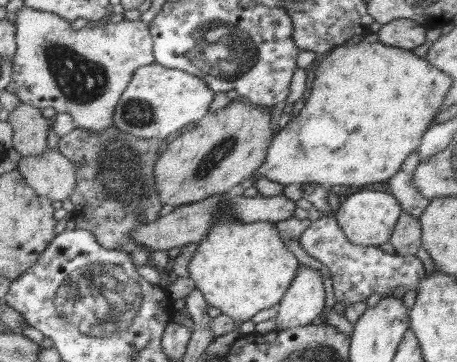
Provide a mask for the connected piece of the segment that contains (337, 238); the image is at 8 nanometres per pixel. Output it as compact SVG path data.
M323 216L311 221L299 235L298 242L307 256L315 258L329 270L335 300L343 302L345 306L365 302L371 294L394 295L392 290L397 286L415 290L417 283L425 274L421 261L414 255L387 254L375 246L349 243L337 226L336 220L331 216Z

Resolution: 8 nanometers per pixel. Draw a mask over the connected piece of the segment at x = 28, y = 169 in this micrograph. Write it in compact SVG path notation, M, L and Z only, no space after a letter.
M48 149L41 156L27 156L18 163L18 170L37 195L63 201L71 198L77 190L75 164L57 149Z

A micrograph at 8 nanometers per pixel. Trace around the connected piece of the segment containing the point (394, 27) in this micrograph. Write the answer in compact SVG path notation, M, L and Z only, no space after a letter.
M406 18L382 24L376 32L381 44L411 51L425 42L426 27Z

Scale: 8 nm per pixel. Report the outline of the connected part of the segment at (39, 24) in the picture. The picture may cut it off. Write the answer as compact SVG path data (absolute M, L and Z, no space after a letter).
M24 5L18 10L15 23L18 49L12 60L13 80L6 90L15 94L22 103L39 109L52 107L57 113L71 114L76 128L89 132L107 132L111 126L115 126L116 108L136 70L156 61L150 23L140 19L106 22L96 27L84 26L80 30L73 30L70 22L61 15Z

